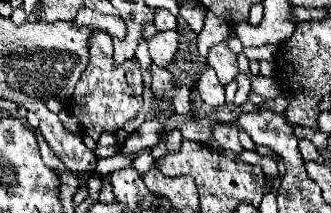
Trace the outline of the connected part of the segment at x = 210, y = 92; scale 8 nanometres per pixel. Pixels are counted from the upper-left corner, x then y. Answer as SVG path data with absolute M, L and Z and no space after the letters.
M206 68L198 80L198 86L196 86L200 98L212 106L212 108L218 108L218 106L224 106L224 86L218 82L216 74L212 68Z

